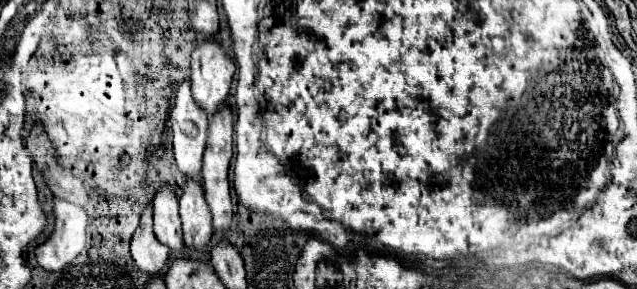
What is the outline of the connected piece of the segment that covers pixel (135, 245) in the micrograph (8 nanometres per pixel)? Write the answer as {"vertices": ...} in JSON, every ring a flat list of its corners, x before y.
{"vertices":[[149,203,141,213,141,223,131,239,131,255,137,267,145,273,161,273,169,259,169,249,157,241,153,233,153,205]]}

